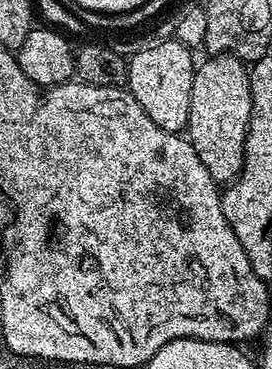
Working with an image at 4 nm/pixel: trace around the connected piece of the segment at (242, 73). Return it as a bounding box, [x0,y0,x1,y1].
[185,54,252,184]

